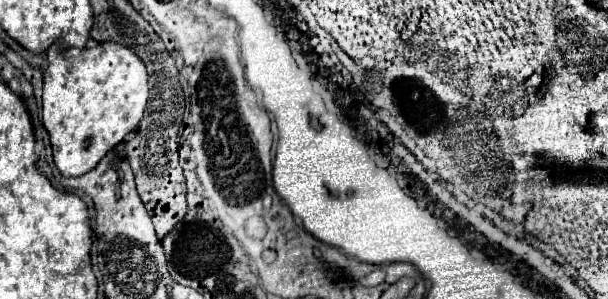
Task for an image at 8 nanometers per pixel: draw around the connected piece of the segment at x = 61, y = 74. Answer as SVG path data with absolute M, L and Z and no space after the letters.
M102 42L98 44L96 48L68 48L68 50L62 50L58 44L50 46L48 50L48 68L44 70L44 94L42 94L42 122L50 134L50 142L52 142L52 150L54 150L54 162L58 166L58 170L64 174L64 176L80 176L92 168L98 166L98 162L104 158L104 154L108 150L112 150L116 144L120 144L124 140L124 136L128 132L132 132L138 122L142 120L142 114L144 114L144 108L146 108L146 102L148 102L148 72L146 72L146 66L144 62L126 46L120 46L120 44L114 44L114 42Z

